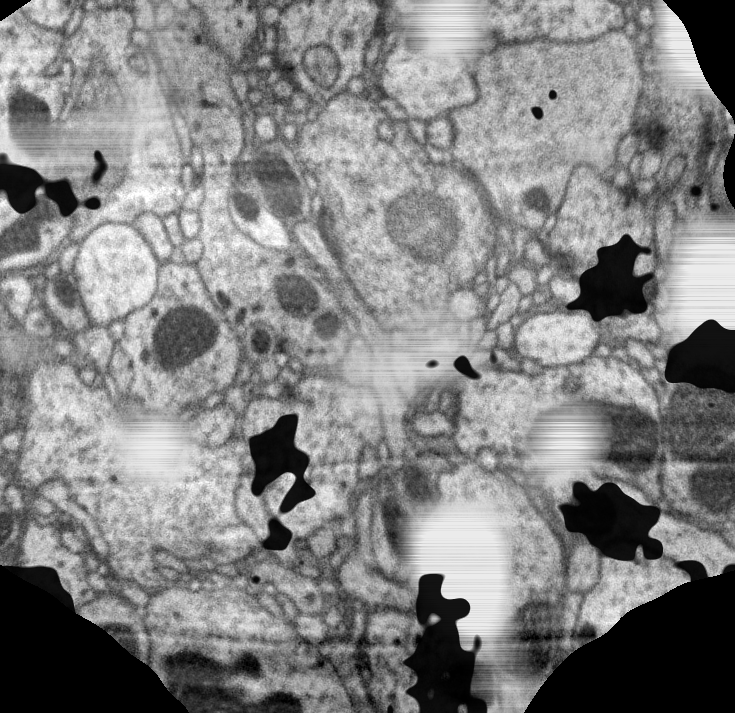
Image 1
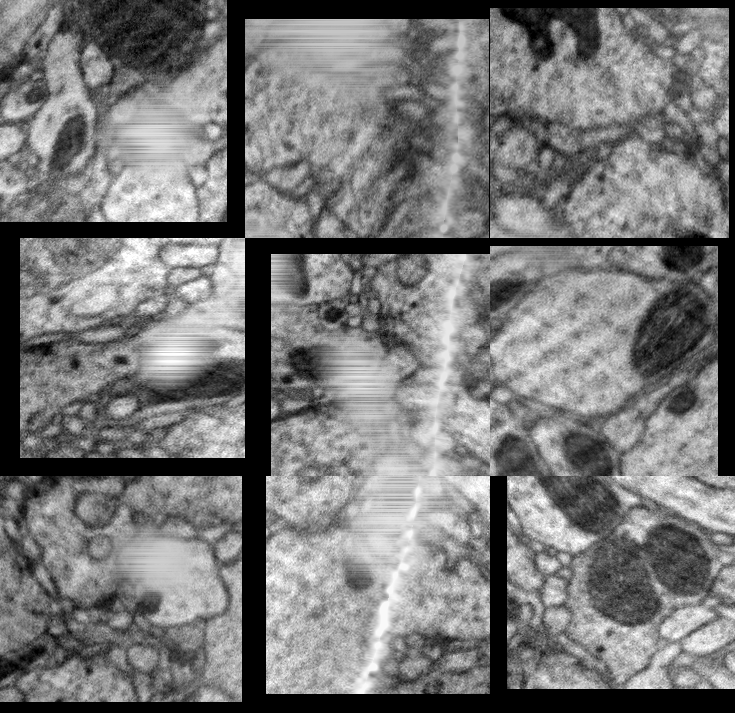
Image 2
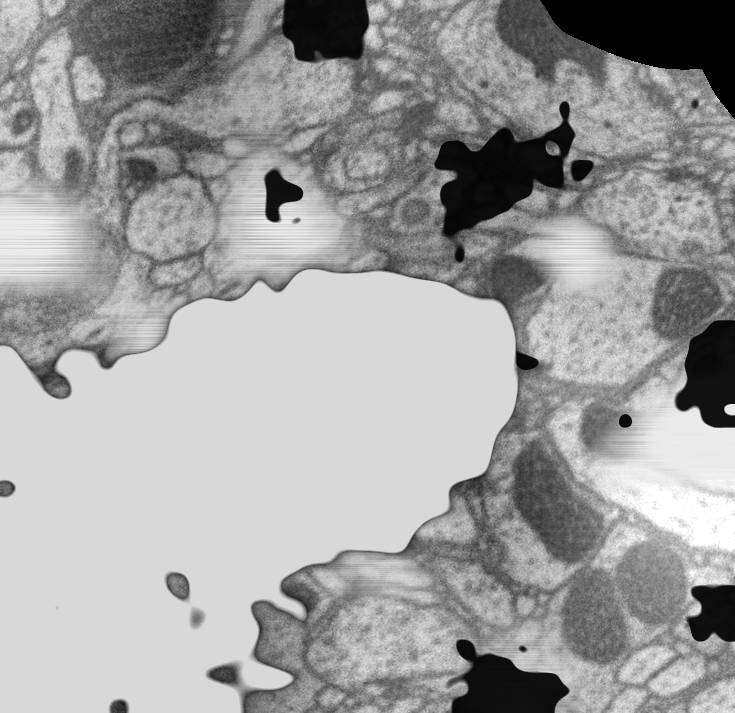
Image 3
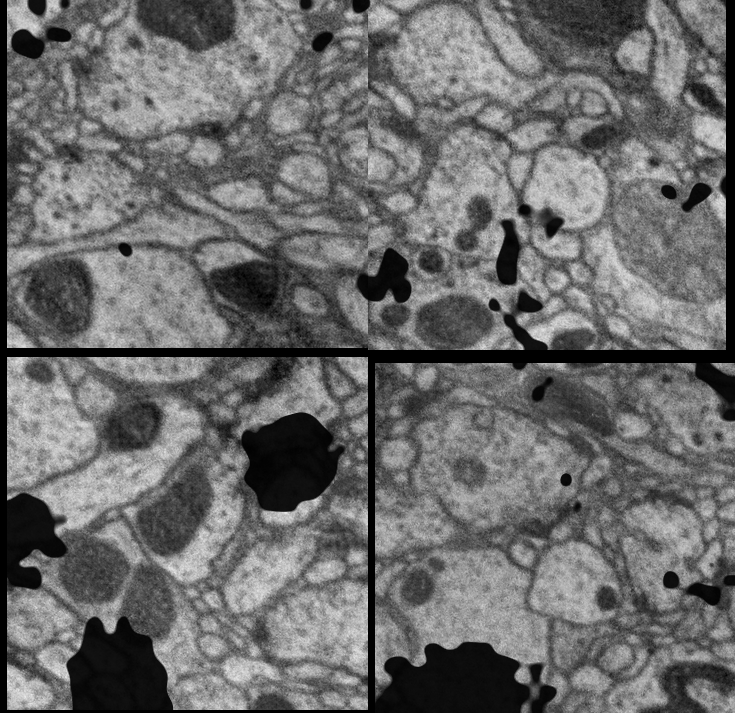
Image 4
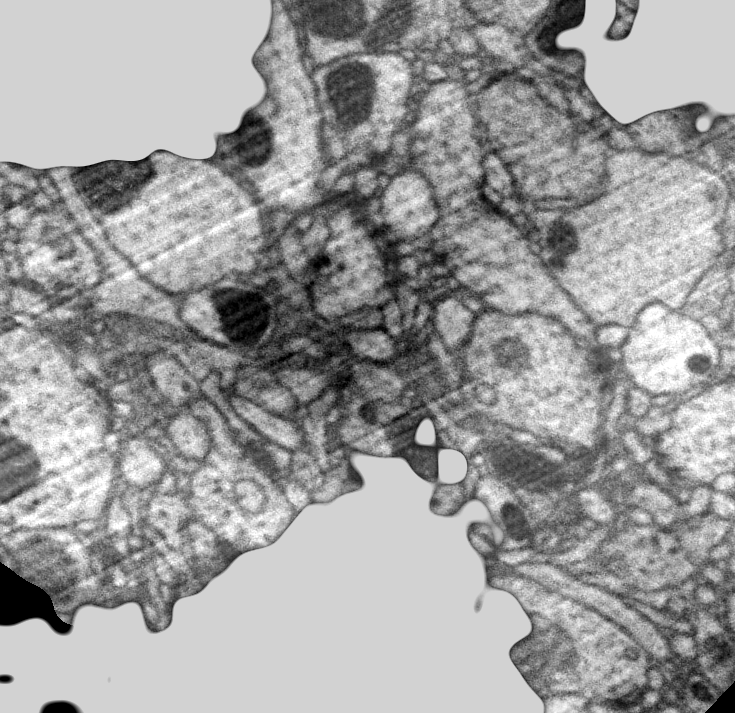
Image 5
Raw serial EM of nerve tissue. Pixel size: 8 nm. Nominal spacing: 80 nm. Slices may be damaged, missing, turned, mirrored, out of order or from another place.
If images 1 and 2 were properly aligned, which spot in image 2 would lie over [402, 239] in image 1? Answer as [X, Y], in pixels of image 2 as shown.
[319, 466]

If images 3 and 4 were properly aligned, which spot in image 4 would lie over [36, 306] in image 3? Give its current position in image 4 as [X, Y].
[701, 273]

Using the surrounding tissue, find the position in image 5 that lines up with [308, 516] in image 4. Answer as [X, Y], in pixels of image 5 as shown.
[438, 196]

